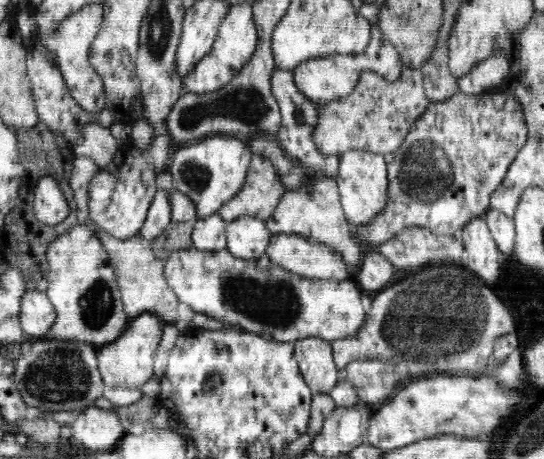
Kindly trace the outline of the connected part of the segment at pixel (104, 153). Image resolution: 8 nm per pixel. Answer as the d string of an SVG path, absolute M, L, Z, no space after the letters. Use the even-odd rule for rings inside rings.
M91 124L86 125L80 134L82 141L72 144L75 158L87 157L100 168L109 167L120 149L120 143L116 141L110 129Z

